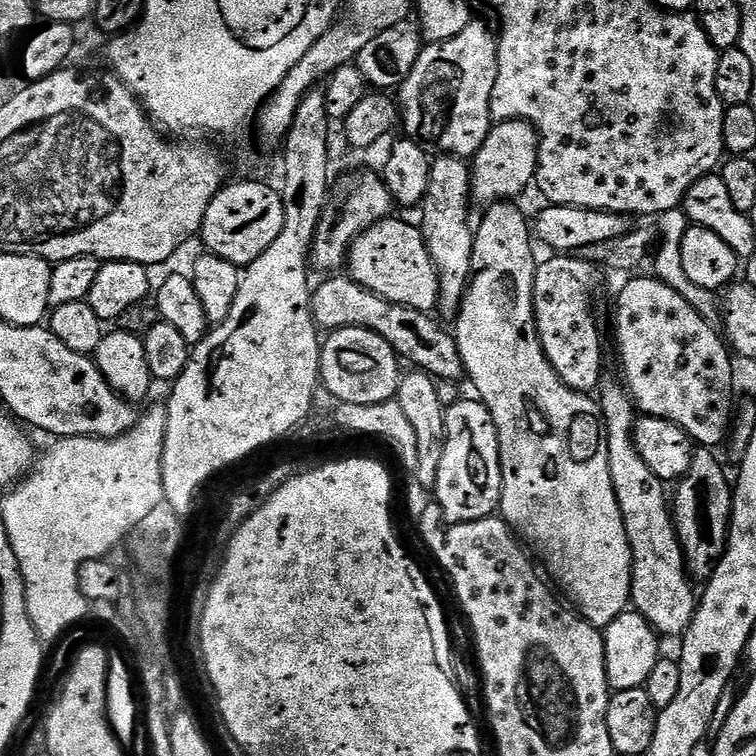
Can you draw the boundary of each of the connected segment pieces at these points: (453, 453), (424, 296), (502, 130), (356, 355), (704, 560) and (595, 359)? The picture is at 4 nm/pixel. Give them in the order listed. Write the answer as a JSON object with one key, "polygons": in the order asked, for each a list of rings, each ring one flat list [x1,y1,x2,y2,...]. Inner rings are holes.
{"polygons":[[[462,398,457,404,450,406,444,413,444,417,446,418,446,434,448,437,445,438,445,449,443,451,442,464,440,467,438,467,437,484,434,489,434,495,436,496,434,496,434,500,435,503,440,505,441,517,443,517,443,519,447,521,448,524,478,522,482,518,493,515,493,513,499,509,500,495,502,494,502,486,504,485,502,482,502,466,500,465,500,443,498,442,498,430,494,426,494,418,484,403,476,398,471,399,472,400,468,400,468,398]],[[396,219,380,220,352,243,346,261,347,275,390,302,431,313,440,302,440,276,419,227]],[[501,120,493,123,486,142,471,157,472,198,477,205,487,206,501,202,512,202,529,187,533,187,538,166,540,135,533,124,525,120]],[[340,328,331,331,321,345,320,377,323,387,334,394,339,403,350,405,376,405,396,397,400,385,402,368,399,368,399,357,384,338,374,334,369,328]],[[703,446,697,447,693,451,690,470,686,470,686,474,675,485,676,496,674,492,674,499,670,504,670,511,676,525,676,535,682,538,688,579,700,586,707,584,722,558,724,549,728,547,728,523,732,520,732,490,734,484,730,476,728,480,728,476,724,473,724,468,720,465,720,460,716,455,717,453,713,449]],[[552,254,549,260,537,263,534,278,534,310,536,329,544,347,550,366,575,392,592,394,601,387,600,371,604,368,604,352,600,349,600,328,596,325,596,312,592,309,592,295,600,284,601,269,596,265,580,260,575,254]]]}

